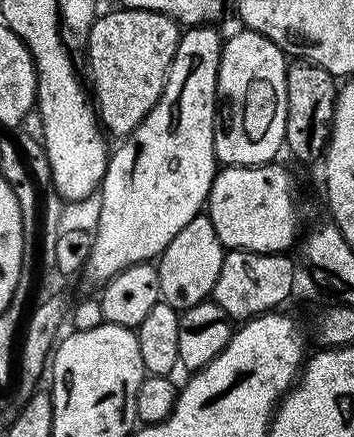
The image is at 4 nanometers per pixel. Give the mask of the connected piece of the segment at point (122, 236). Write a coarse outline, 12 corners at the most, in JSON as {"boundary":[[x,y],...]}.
{"boundary":[[223,35],[179,37],[113,147],[84,267],[150,262],[203,213]]}

